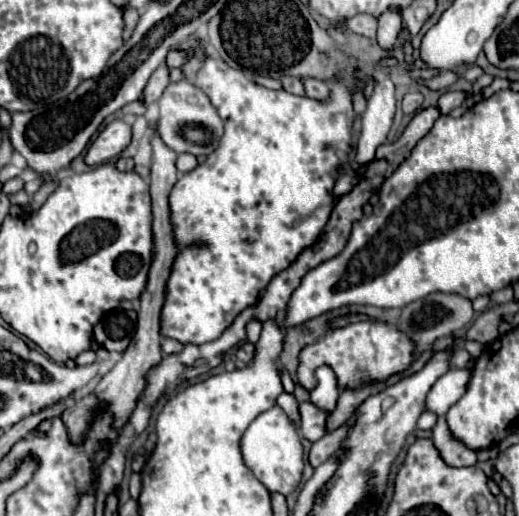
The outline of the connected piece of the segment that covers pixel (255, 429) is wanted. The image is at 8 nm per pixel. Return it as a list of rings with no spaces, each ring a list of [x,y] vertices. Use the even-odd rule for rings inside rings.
[[[275,405],[263,413],[259,413],[253,423],[247,427],[241,439],[241,453],[253,475],[271,491],[289,495],[301,481],[303,473],[303,447],[297,437],[295,425],[289,421],[285,411]]]

